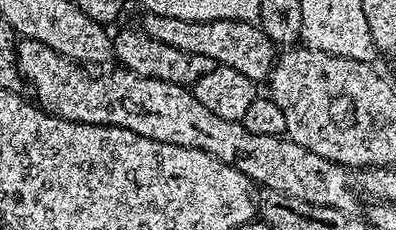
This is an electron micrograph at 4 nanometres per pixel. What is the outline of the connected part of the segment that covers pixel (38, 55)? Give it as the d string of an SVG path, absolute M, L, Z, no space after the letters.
M19 40L16 45L18 55L18 71L28 84L34 88L33 100L37 102L46 112L54 114L56 117L63 117L65 121L75 121L76 123L84 123L85 125L115 125L121 129L132 131L136 135L144 135L153 141L160 143L172 143L180 147L188 147L189 149L199 149L208 155L212 155L216 159L220 159L220 163L228 163L228 167L236 167L244 176L249 177L255 186L265 187L267 190L275 193L287 193L296 199L304 199L304 203L316 203L324 207L336 207L337 209L346 209L354 201L354 185L350 182L352 176L351 170L344 165L337 165L334 161L324 159L320 155L316 155L312 151L308 151L304 147L300 147L300 143L291 141L289 137L283 135L281 137L273 137L272 135L252 135L252 131L248 131L248 127L244 127L241 121L229 121L228 119L220 119L220 115L215 115L213 111L208 111L208 107L204 107L204 103L200 103L200 99L194 97L193 92L187 86L177 85L176 83L164 83L160 79L148 79L144 75L136 75L130 69L121 67L115 68L115 73L106 73L103 77L93 77L89 68L83 67L77 61L69 61L64 55L60 55L52 47L48 47L44 43L36 43L35 41Z

